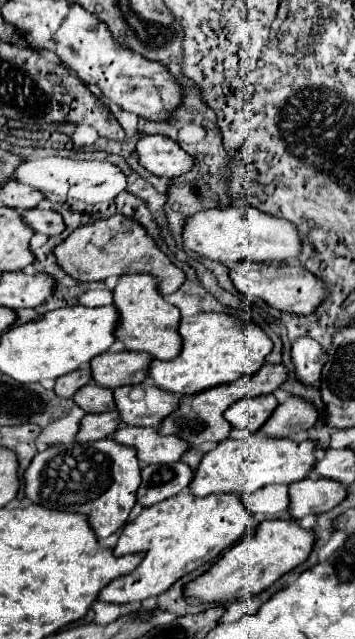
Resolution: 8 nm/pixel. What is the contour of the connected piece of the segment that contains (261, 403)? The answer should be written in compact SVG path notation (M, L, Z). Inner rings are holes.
M273 394L257 396L257 398L243 398L243 400L235 402L225 412L225 416L233 428L247 430L247 432L259 432L259 428L271 418L277 404L279 402Z

